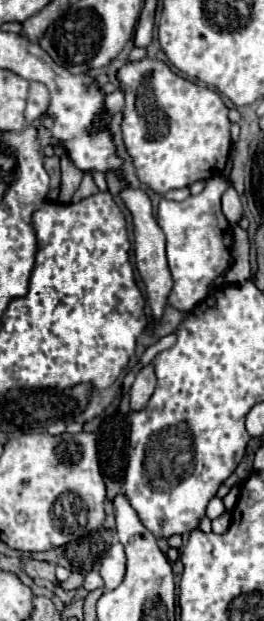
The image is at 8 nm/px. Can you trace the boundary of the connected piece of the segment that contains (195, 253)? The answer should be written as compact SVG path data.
M215 176L205 182L205 190L197 196L189 196L183 202L161 200L157 210L157 224L167 236L167 260L173 274L173 288L167 304L181 312L191 312L205 296L209 284L229 268L231 238L227 234L227 220L221 212L221 196L227 190L227 180Z

